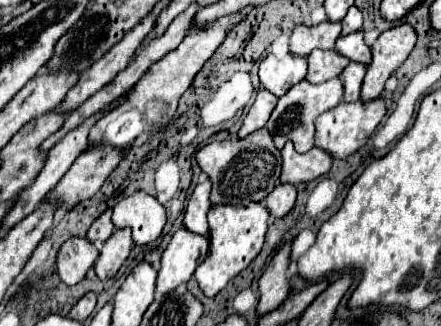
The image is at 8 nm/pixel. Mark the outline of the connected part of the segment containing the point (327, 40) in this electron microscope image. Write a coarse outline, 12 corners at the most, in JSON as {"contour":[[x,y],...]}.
{"contour":[[299,24],[289,52],[307,56],[311,50],[333,50],[341,24]]}

